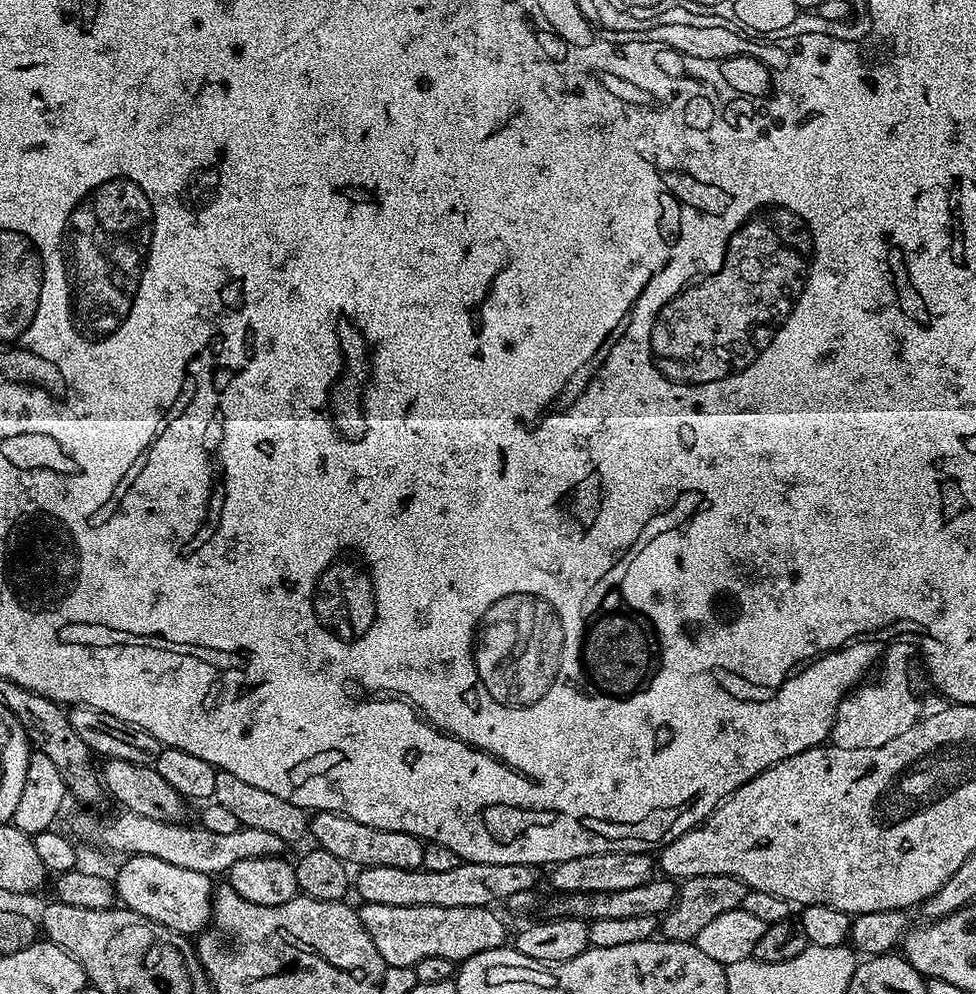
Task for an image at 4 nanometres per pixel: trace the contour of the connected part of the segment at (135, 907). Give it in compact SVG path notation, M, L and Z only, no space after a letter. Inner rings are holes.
M129 855L114 875L116 899L123 907L150 922L158 922L189 938L209 927L212 919L213 877L198 874L198 870L182 870L162 858Z

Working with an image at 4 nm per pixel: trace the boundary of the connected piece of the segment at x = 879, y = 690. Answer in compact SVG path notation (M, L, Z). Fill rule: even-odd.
M900 642L889 643L892 645L885 650L884 656L882 652L882 659L878 664L880 673L877 674L876 680L869 679L867 682L853 688L838 706L836 721L832 727L832 735L830 737L831 743L835 747L842 750L862 750L863 748L886 746L886 742L894 742L894 738L898 738L898 734L906 734L906 730L910 730L924 717L938 714L946 706L945 701L939 695L931 694L932 696L923 696L922 693L916 692L915 686L912 685L913 645L911 648L908 644L896 643Z

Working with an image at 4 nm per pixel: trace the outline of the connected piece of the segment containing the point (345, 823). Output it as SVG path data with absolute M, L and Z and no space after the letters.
M337 812L315 813L309 819L308 830L311 843L315 847L334 854L334 858L344 861L349 866L359 866L360 868L394 866L394 870L414 870L424 867L422 854L425 841L414 834L406 834L398 830L378 830L374 826L354 822L354 818L343 816Z

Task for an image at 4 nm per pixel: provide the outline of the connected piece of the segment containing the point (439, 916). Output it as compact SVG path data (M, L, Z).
M382 902L373 904L361 903L358 908L362 918L362 926L366 926L366 934L378 946L378 954L382 954L387 966L406 966L411 968L422 958L446 958L453 962L463 962L474 954L482 954L486 950L505 947L508 932L500 921L499 911L478 906L382 906Z

